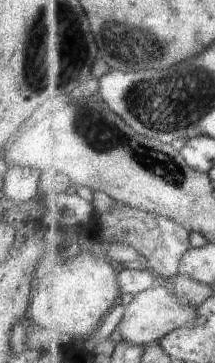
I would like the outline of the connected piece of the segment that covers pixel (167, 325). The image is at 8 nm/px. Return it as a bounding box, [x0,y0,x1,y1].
[118,285,198,347]

